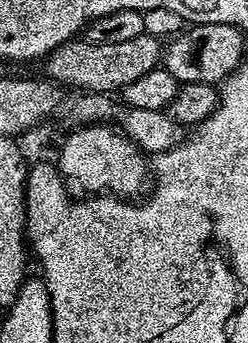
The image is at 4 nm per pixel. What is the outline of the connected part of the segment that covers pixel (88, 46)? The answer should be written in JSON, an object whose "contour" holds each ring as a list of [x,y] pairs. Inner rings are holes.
{"contour":[[[149,32],[140,34],[136,39],[127,39],[125,43],[104,43],[75,39],[56,47],[44,58],[45,76],[59,86],[71,85],[74,91],[88,93],[117,94],[120,90],[159,68],[164,52],[163,42],[150,37]]]}

